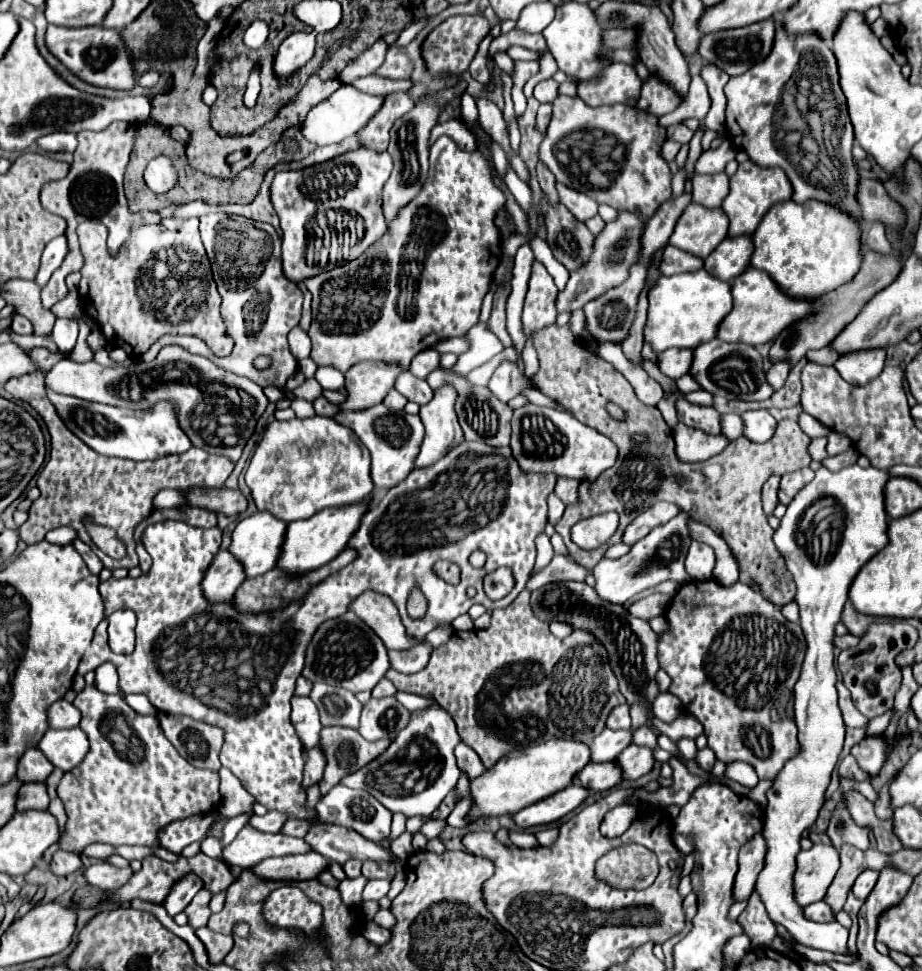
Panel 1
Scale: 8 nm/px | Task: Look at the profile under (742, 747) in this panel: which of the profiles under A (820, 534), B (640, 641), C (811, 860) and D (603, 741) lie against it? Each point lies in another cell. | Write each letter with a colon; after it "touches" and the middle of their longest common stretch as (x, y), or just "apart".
A: touches (793, 702)
B: touches (657, 652)
C: apart
D: apart

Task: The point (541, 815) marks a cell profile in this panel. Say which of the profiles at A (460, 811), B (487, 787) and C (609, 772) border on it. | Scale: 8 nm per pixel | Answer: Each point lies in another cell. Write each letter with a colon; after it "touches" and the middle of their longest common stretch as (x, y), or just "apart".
A: apart
B: touches (544, 798)
C: touches (584, 786)

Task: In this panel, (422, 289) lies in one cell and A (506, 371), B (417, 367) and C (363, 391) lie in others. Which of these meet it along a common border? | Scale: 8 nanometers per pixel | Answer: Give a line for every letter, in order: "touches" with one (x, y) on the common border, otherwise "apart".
A: apart
B: touches (416, 354)
C: touches (375, 361)

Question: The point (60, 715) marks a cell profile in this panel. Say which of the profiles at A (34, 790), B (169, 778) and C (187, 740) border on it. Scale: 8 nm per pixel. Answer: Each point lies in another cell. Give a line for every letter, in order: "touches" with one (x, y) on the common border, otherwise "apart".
A: apart
B: touches (80, 713)
C: apart

